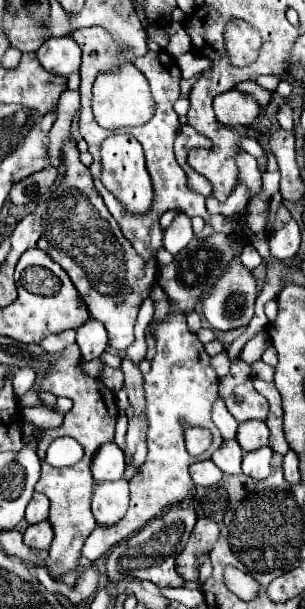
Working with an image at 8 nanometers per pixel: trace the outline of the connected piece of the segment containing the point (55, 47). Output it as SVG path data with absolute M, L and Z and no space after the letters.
M70 37L46 39L36 55L48 73L60 77L70 77L80 69L80 47Z

